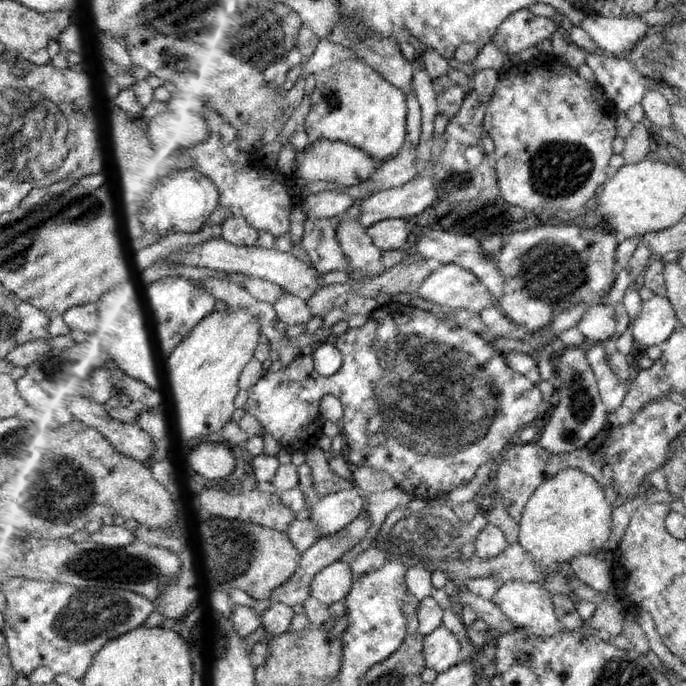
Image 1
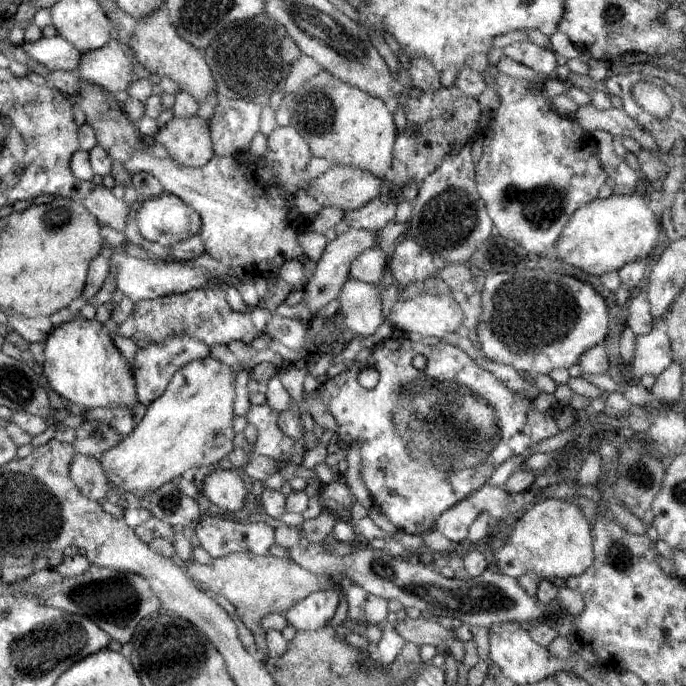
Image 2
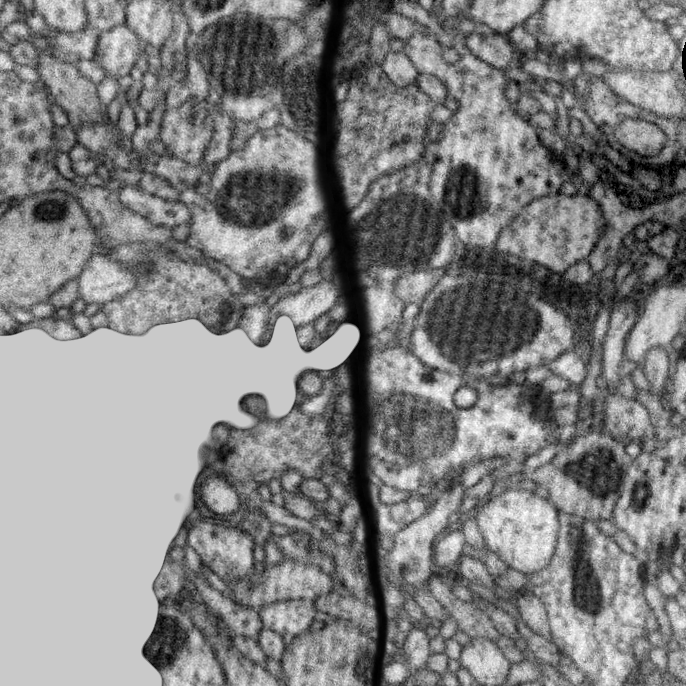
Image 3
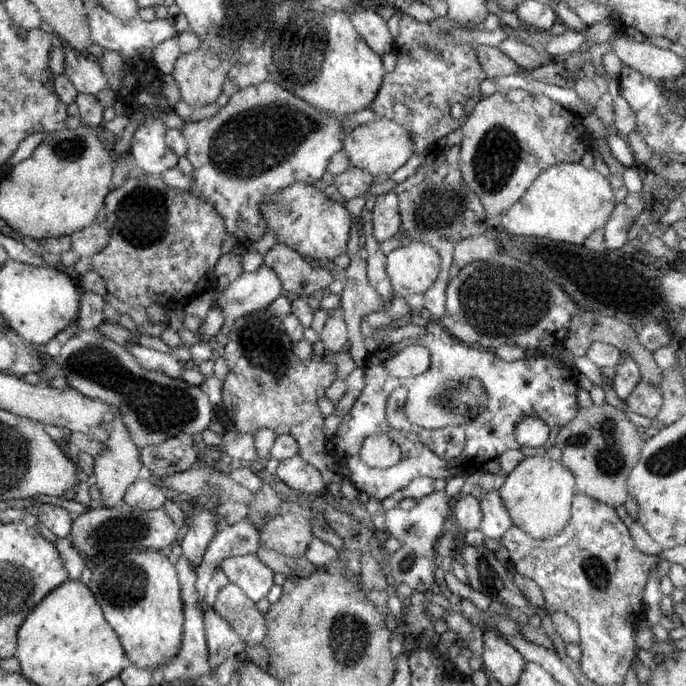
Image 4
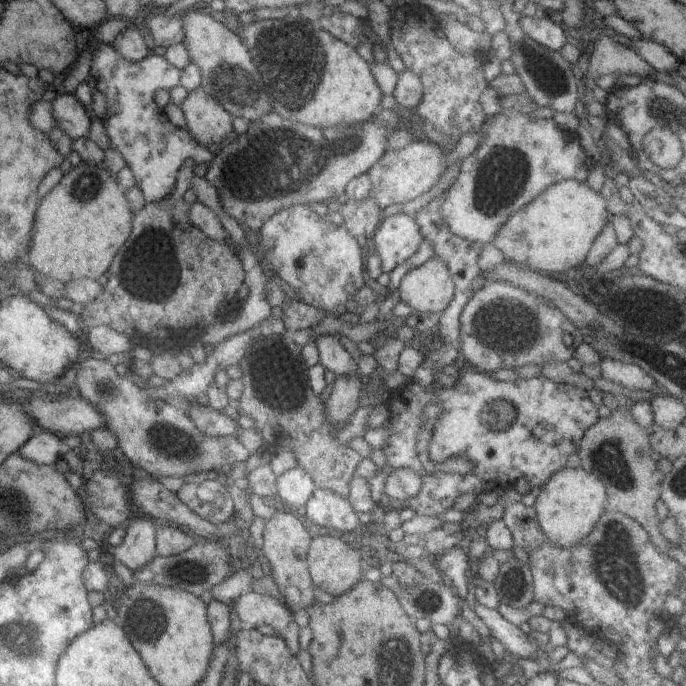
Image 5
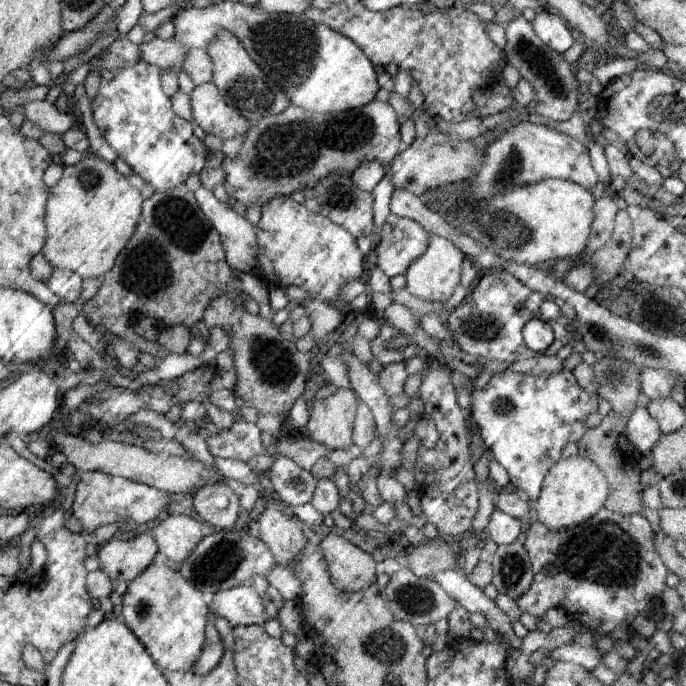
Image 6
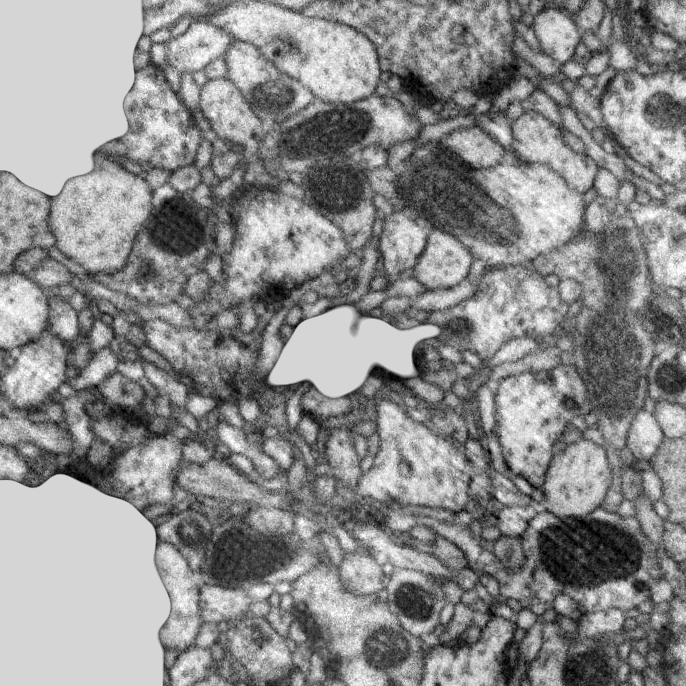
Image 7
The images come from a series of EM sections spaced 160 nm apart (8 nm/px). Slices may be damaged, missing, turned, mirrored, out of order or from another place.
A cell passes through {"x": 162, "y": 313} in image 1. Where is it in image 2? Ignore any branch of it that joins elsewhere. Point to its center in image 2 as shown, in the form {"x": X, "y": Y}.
{"x": 155, "y": 365}

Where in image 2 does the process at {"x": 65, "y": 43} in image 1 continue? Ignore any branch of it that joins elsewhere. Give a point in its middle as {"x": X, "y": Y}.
{"x": 58, "y": 55}

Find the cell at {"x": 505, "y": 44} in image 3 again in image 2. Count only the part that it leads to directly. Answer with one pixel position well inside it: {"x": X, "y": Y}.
{"x": 545, "y": 62}

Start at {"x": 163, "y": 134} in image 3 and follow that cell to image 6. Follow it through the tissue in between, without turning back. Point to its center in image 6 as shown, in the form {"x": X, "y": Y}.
{"x": 210, "y": 109}

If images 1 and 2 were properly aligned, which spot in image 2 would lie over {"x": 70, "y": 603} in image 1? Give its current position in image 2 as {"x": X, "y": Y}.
{"x": 29, "y": 629}

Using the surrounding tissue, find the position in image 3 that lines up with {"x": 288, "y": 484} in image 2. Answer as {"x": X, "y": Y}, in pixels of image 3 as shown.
{"x": 274, "y": 485}

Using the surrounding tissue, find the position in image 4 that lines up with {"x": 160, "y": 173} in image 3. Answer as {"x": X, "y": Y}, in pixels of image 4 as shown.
{"x": 163, "y": 127}

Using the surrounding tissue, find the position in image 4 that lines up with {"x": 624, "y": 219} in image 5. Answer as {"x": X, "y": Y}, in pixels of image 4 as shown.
{"x": 615, "y": 200}

